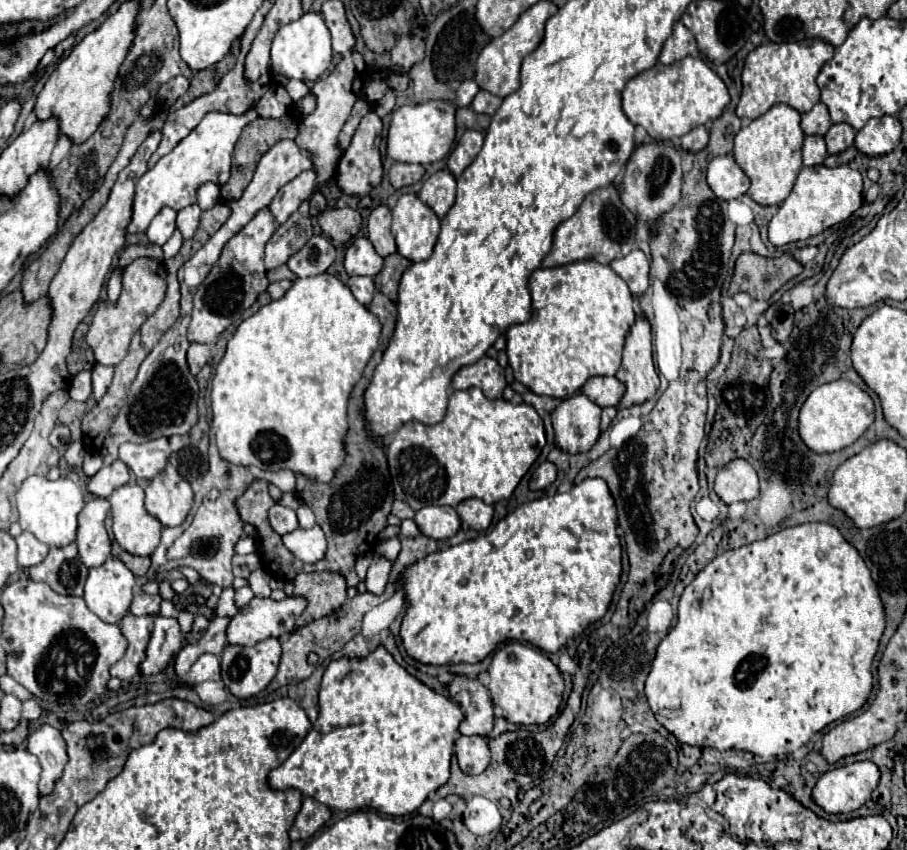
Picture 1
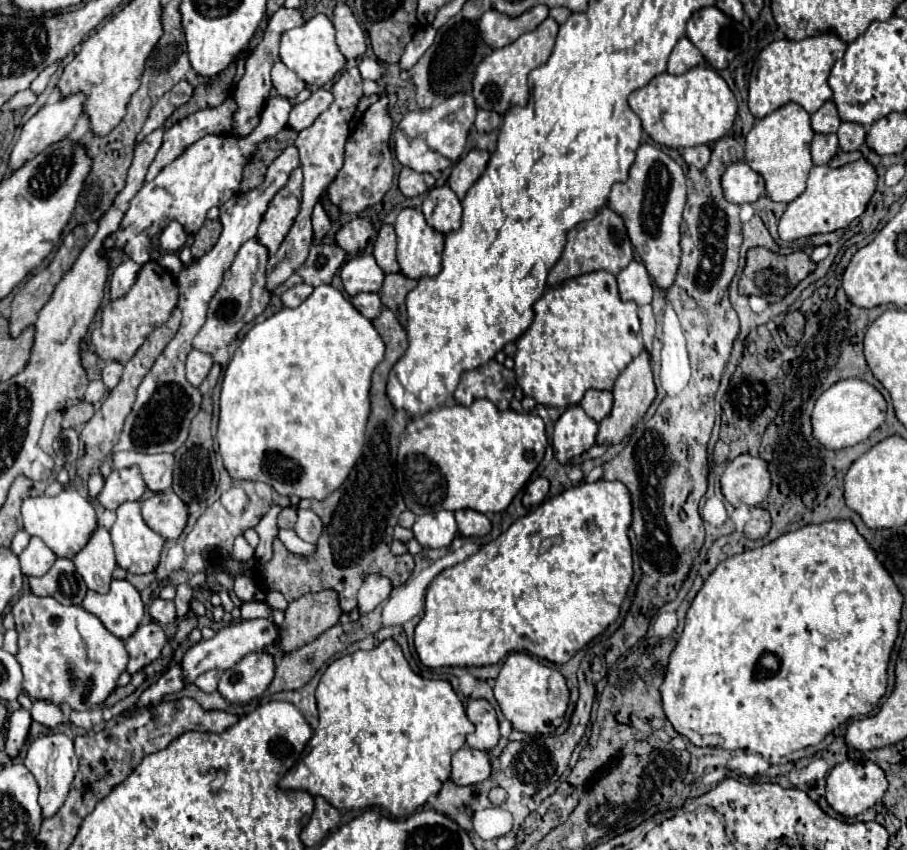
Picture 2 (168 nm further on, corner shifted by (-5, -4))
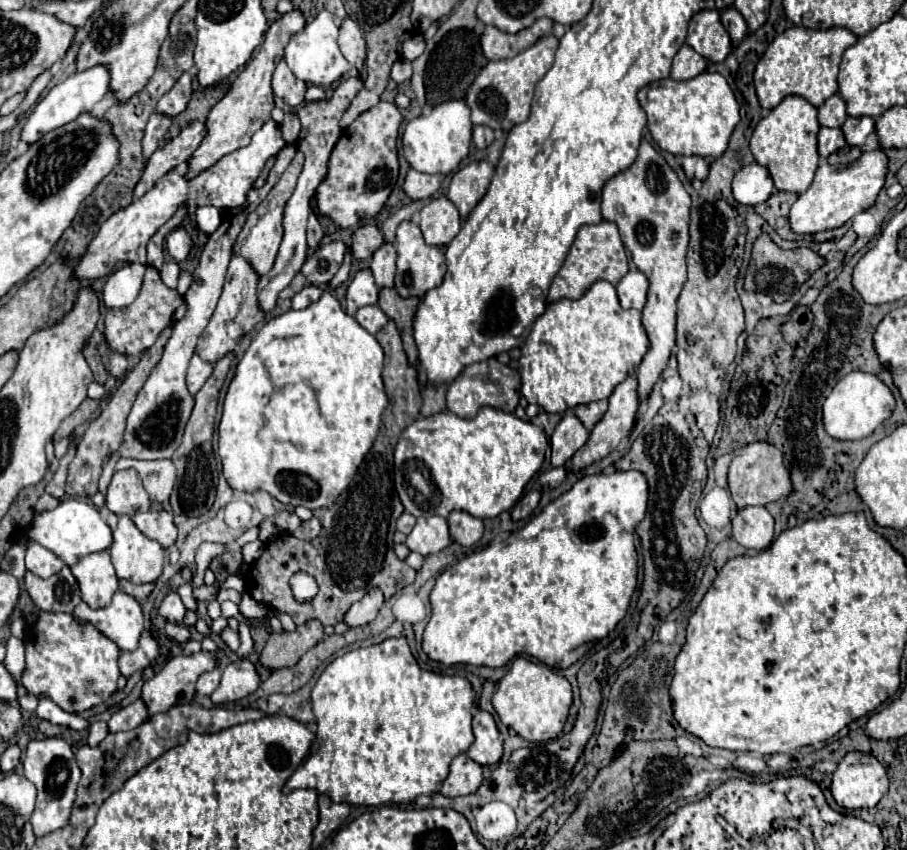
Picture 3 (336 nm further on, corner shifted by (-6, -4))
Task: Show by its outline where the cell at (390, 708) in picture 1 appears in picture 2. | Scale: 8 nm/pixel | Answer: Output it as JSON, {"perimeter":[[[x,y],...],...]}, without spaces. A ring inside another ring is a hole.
{"perimeter":[[[386,639],[370,651],[356,651],[332,661],[316,687],[316,705],[320,725],[302,759],[280,779],[280,787],[322,795],[336,809],[382,807],[396,817],[412,815],[448,781],[452,755],[464,747],[466,735],[474,731],[452,685],[416,675],[394,639]]]}

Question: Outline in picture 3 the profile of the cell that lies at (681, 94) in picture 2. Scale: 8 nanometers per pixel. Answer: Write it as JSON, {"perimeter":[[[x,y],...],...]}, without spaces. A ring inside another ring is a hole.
{"perimeter":[[[705,71],[687,81],[675,81],[671,77],[653,81],[637,93],[637,99],[639,99],[639,105],[643,107],[643,111],[647,113],[647,127],[651,131],[651,137],[663,151],[669,151],[673,155],[701,155],[701,157],[715,159],[725,153],[729,137],[731,137],[735,125],[739,123],[739,103],[735,99],[729,83],[725,81],[725,77],[719,73]]]}

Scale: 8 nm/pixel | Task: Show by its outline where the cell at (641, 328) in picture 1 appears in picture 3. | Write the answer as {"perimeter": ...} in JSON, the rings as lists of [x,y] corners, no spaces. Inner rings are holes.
{"perimeter":[[[633,371],[633,373],[627,375],[627,379],[623,383],[619,383],[615,387],[615,391],[609,397],[609,409],[607,409],[607,413],[591,429],[591,435],[589,435],[587,443],[565,463],[565,467],[577,473],[579,469],[583,469],[583,467],[587,467],[587,465],[591,465],[591,463],[607,457],[621,443],[621,439],[625,439],[631,433],[631,429],[635,425],[635,415],[639,411],[639,405],[641,405],[641,401],[639,401],[639,395],[637,395],[637,373]]]}

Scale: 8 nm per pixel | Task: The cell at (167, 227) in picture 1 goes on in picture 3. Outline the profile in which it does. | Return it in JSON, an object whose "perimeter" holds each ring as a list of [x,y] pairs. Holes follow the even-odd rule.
{"perimeter":[[[177,227],[177,229],[173,229],[167,235],[167,251],[179,263],[185,261],[185,257],[189,255],[189,251],[191,251],[191,237],[187,235],[187,231],[183,227]]]}

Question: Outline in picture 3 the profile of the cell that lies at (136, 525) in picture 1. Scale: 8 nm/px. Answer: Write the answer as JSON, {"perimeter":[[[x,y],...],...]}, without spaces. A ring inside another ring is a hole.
{"perimeter":[[[131,515],[119,517],[109,553],[119,579],[131,583],[153,583],[163,571],[163,547],[143,535]]]}

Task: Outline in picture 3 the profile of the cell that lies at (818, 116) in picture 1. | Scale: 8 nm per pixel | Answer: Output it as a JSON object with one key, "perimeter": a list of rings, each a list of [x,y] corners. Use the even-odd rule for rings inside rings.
{"perimeter":[[[839,95],[829,97],[821,107],[819,107],[819,125],[821,127],[841,127],[847,119],[845,111],[845,101]]]}

